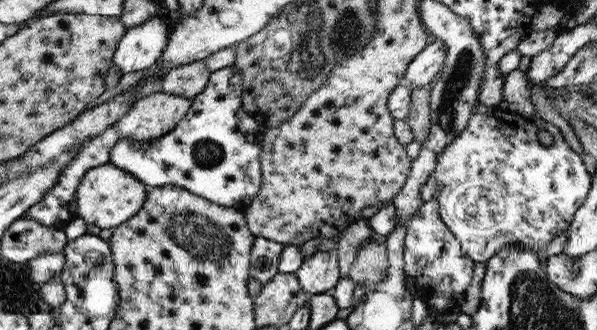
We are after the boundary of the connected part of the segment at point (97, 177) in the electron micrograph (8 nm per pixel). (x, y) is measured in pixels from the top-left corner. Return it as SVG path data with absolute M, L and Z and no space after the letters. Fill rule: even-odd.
M104 164L86 171L76 191L77 217L102 229L112 229L136 216L147 201L148 185L114 164Z

